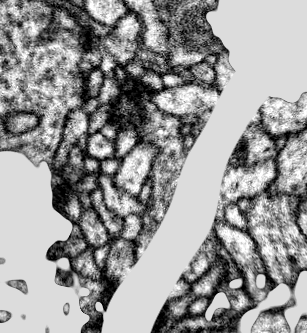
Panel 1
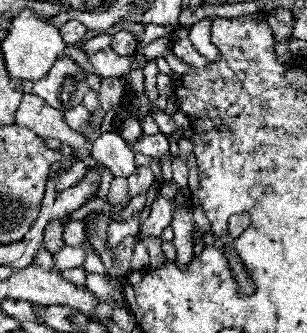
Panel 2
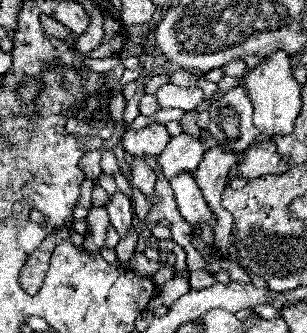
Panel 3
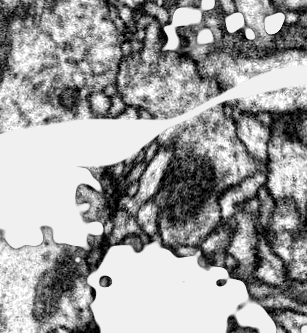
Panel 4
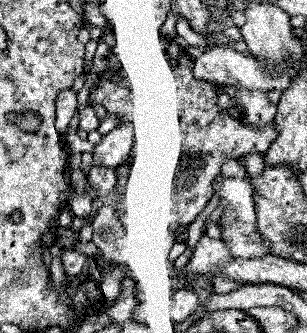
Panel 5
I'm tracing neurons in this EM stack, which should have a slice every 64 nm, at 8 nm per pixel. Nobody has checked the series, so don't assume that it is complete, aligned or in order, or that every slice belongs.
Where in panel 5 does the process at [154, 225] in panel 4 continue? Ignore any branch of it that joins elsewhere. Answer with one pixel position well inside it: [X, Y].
[104, 179]

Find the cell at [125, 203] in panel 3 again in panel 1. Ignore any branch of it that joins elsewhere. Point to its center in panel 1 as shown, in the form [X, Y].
[95, 235]

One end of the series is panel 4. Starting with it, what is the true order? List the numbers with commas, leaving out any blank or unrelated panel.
4, 5, 1, 2, 3

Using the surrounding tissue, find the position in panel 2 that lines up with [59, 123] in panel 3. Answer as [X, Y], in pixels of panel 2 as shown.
[227, 126]

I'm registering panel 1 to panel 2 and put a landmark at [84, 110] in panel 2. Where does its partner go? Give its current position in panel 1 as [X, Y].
[184, 146]

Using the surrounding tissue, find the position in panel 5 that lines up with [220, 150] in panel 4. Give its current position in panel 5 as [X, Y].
[215, 136]

